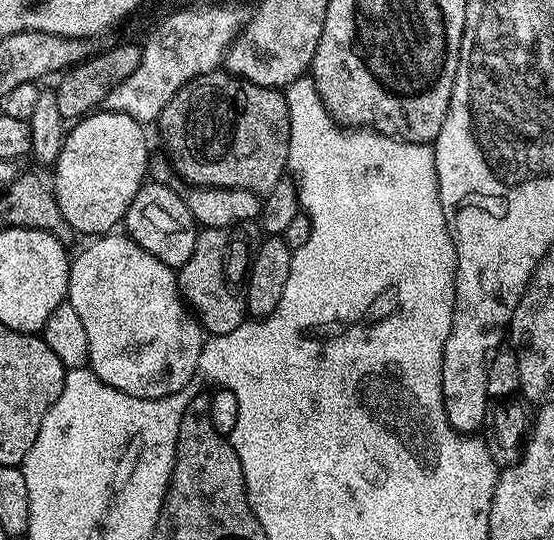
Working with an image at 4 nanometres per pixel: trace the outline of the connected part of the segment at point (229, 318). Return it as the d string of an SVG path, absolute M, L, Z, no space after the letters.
M201 229L197 233L194 252L190 260L186 260L186 264L178 270L179 297L191 307L200 325L209 335L234 332L234 328L238 328L246 321L248 314L245 287L241 283L230 281L226 276L224 255L230 243L228 234L227 229Z

